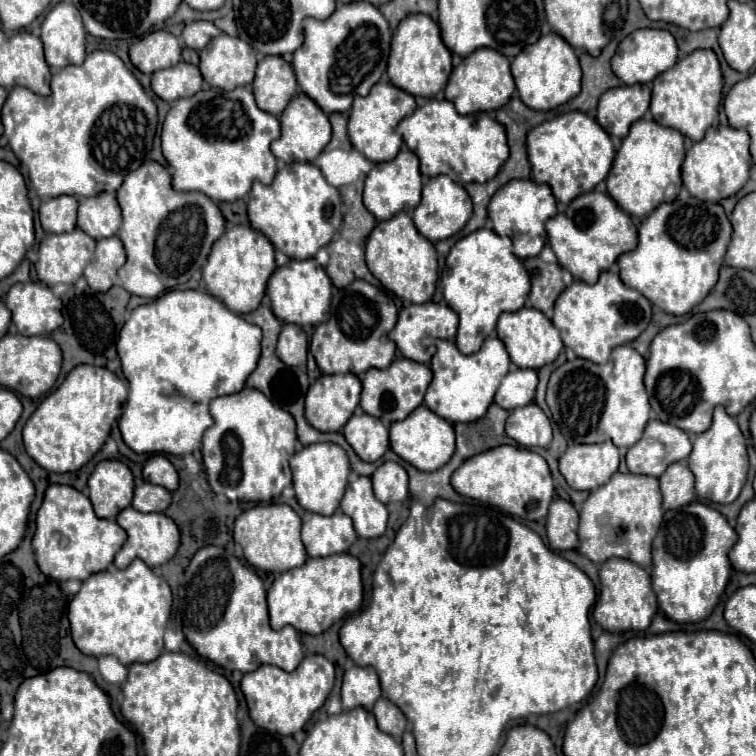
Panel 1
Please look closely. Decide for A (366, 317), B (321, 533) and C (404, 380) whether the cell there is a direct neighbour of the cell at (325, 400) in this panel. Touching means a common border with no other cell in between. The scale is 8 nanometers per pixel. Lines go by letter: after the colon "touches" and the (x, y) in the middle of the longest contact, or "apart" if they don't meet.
A: touches (342, 373)
B: apart
C: touches (360, 393)

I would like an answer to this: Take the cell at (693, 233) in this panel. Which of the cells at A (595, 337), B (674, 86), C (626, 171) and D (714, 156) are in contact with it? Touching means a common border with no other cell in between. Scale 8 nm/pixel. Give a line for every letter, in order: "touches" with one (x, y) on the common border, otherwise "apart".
A: touches (634, 288)
B: apart
C: touches (651, 212)
D: touches (702, 199)

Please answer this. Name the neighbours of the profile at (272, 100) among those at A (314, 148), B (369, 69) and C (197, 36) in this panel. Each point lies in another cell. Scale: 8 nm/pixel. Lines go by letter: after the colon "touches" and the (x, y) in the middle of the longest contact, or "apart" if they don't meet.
A: touches (288, 103)
B: touches (295, 78)
C: apart

